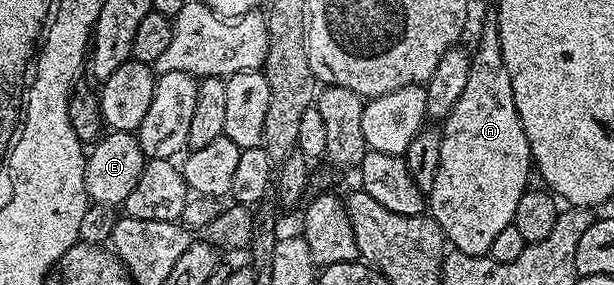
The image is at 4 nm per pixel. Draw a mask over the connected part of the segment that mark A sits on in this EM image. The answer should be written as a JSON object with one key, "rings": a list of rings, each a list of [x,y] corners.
{"rings":[[[485,18],[483,33],[471,56],[468,82],[461,98],[442,124],[441,158],[433,187],[427,195],[430,216],[442,227],[444,238],[459,253],[486,256],[498,232],[514,222],[521,195],[529,187],[529,171],[532,172],[531,145],[521,126],[516,101],[513,99],[512,77],[504,66],[500,47],[498,18]]]}

